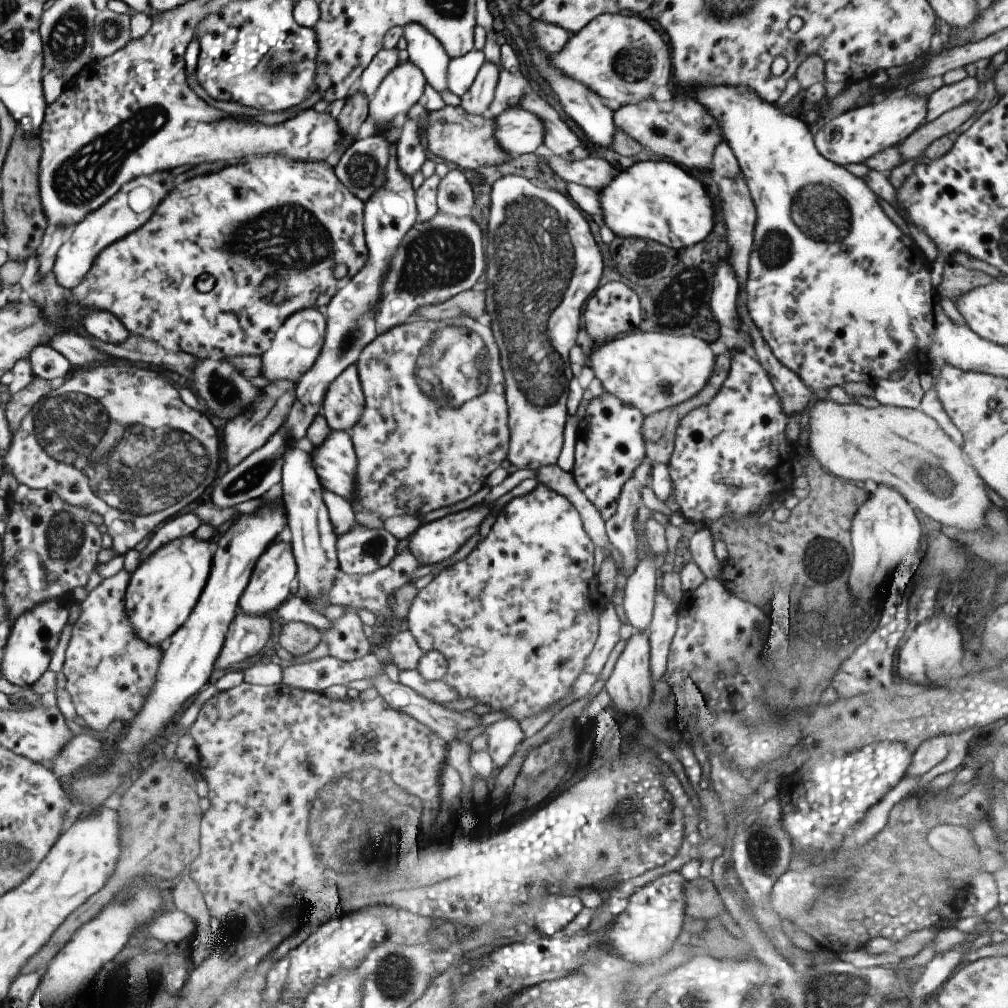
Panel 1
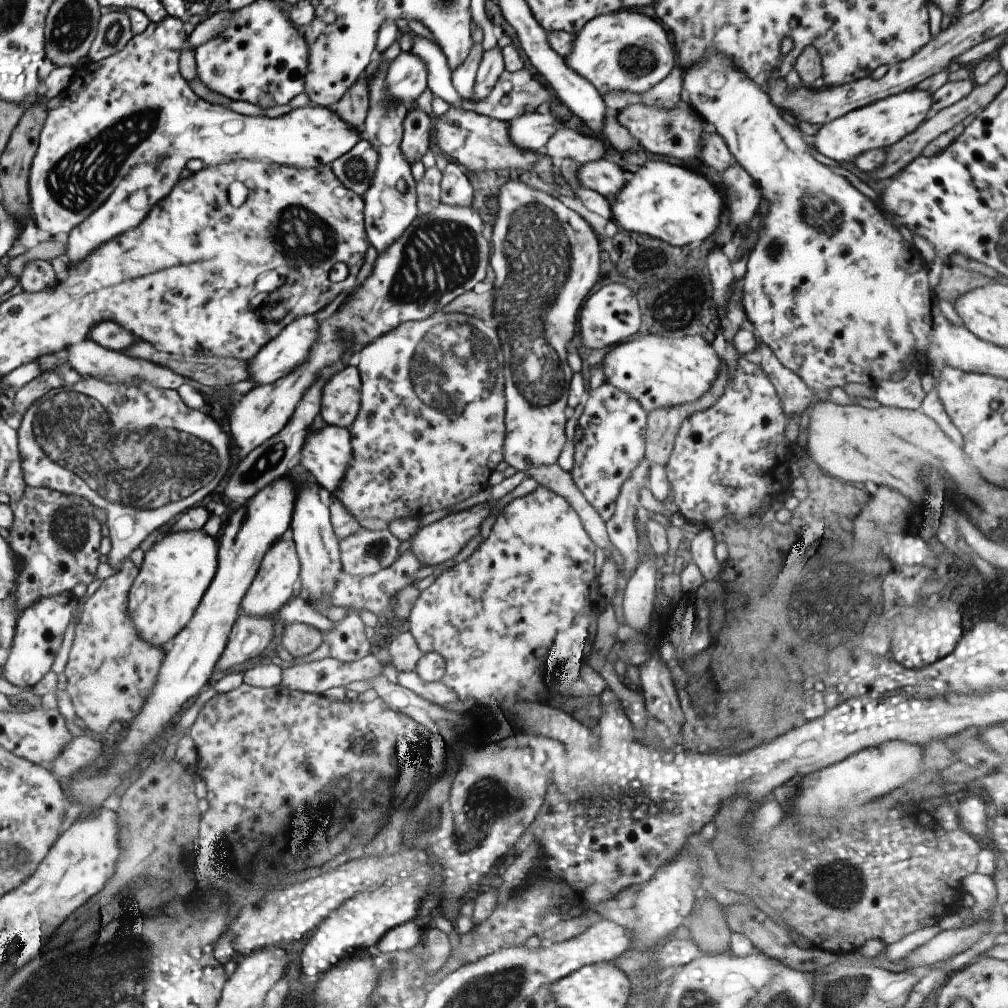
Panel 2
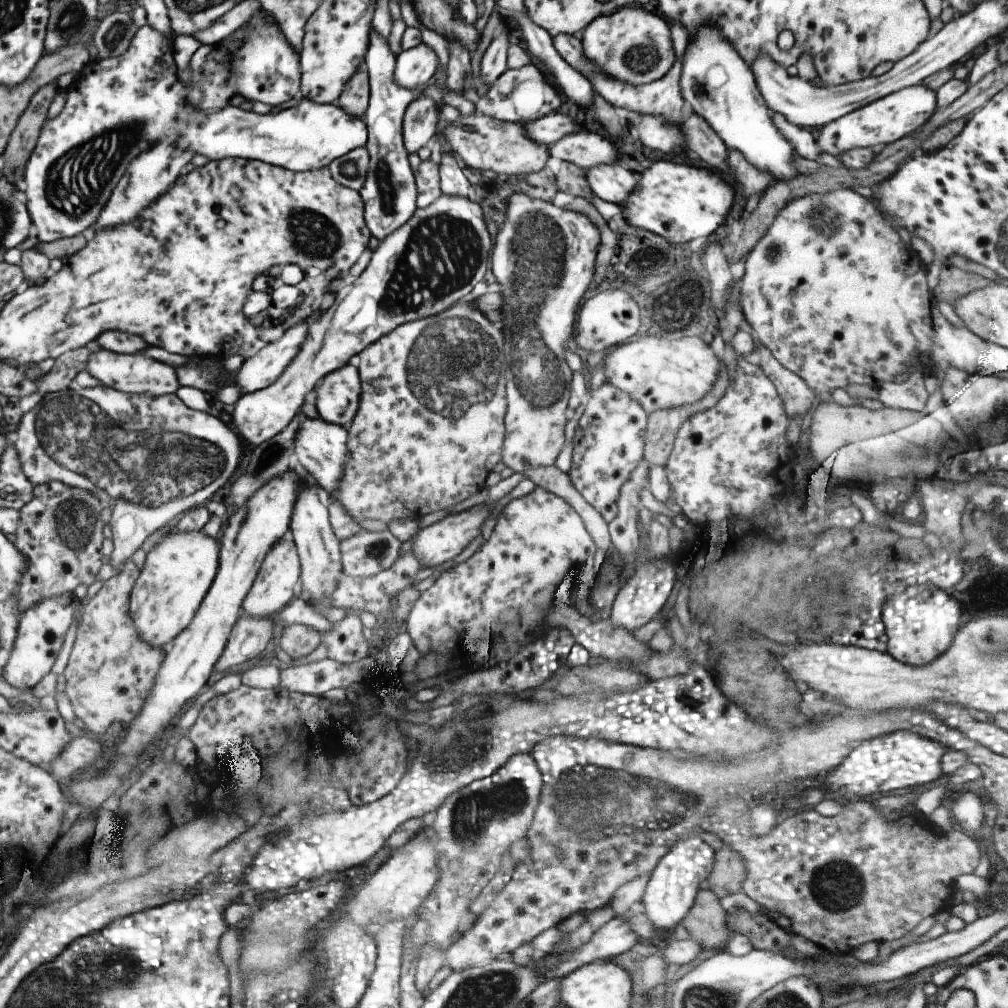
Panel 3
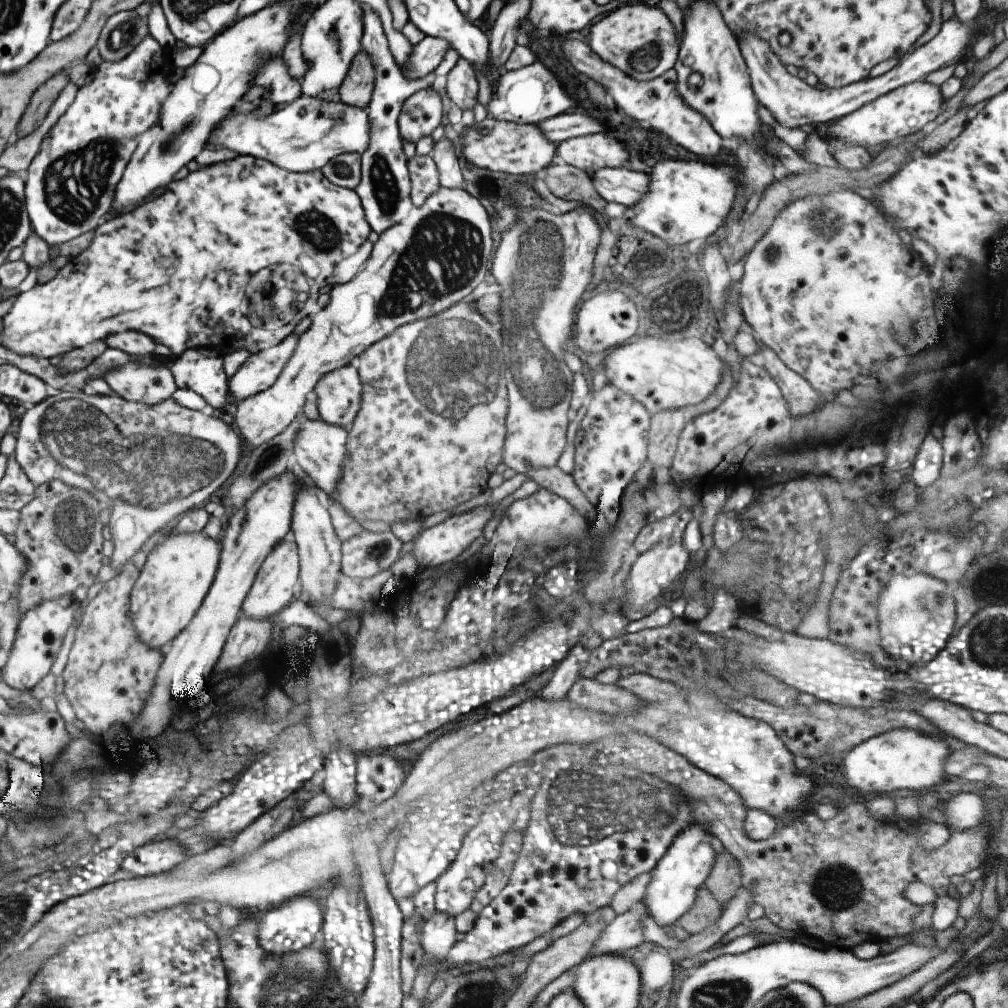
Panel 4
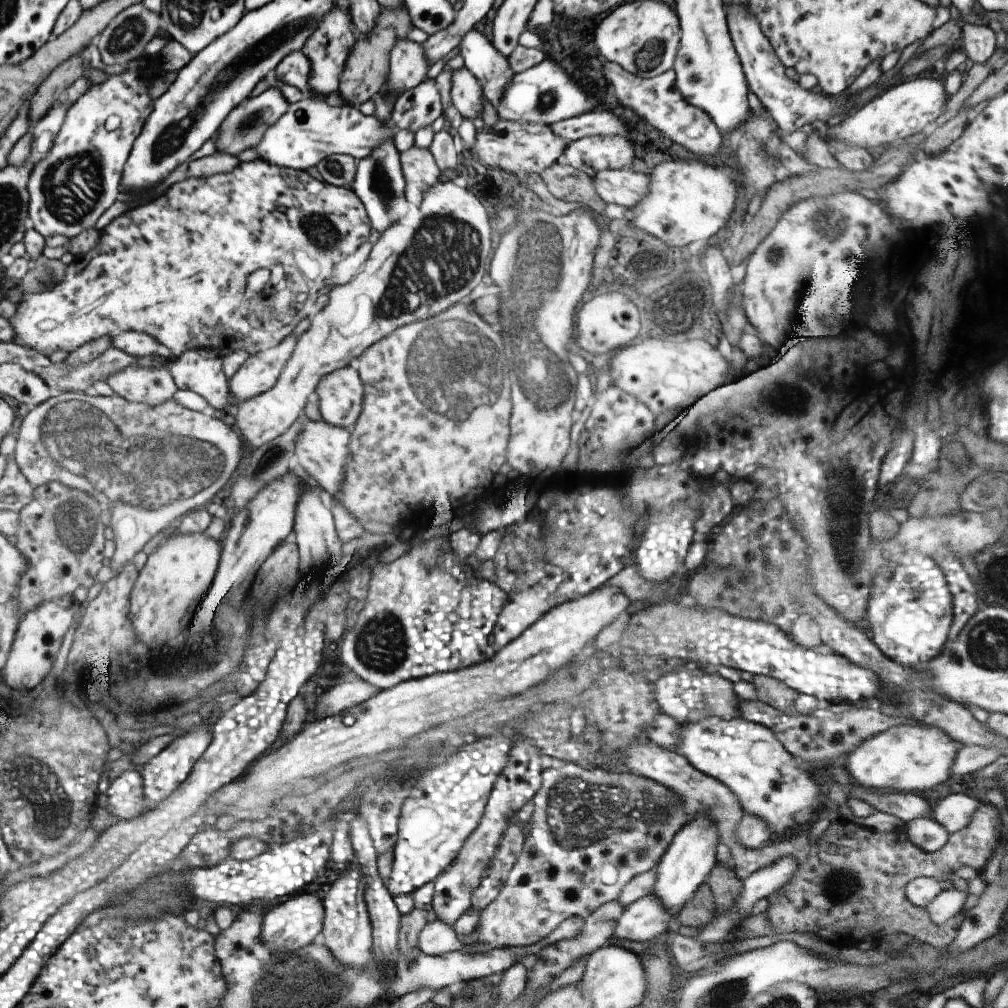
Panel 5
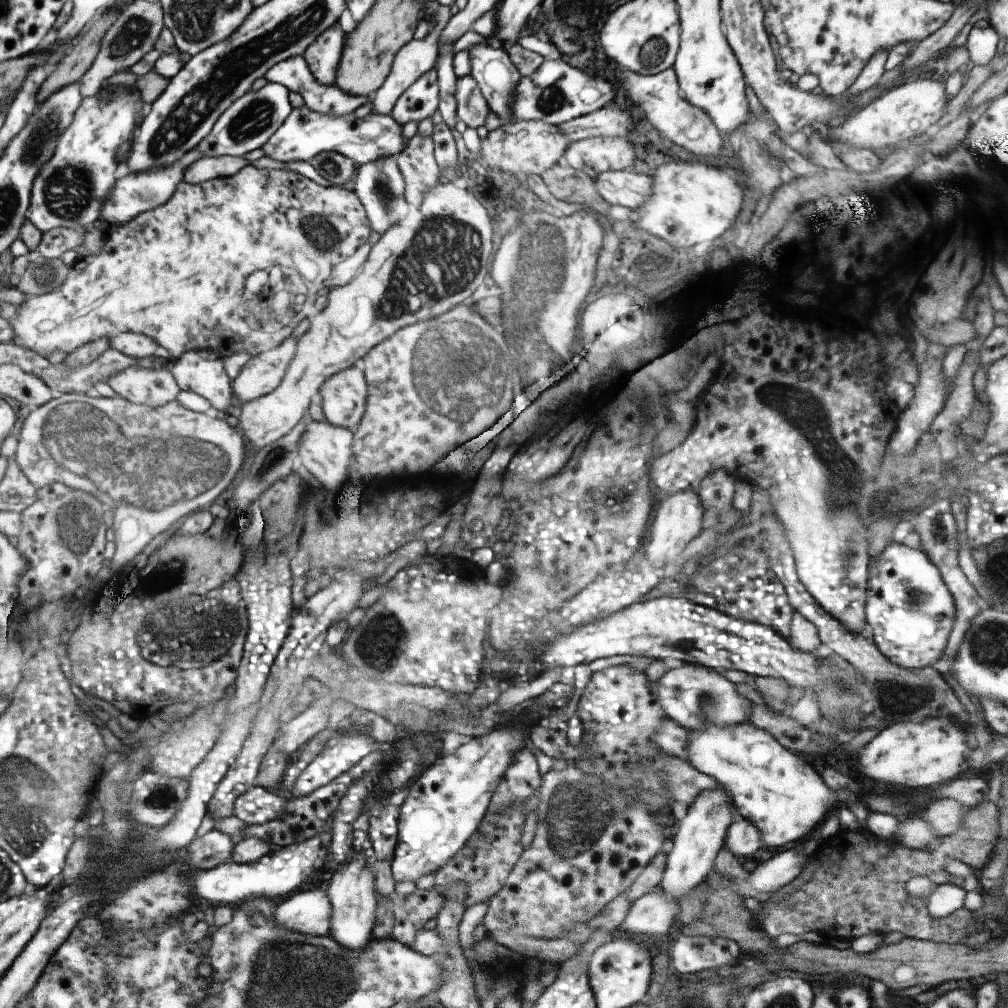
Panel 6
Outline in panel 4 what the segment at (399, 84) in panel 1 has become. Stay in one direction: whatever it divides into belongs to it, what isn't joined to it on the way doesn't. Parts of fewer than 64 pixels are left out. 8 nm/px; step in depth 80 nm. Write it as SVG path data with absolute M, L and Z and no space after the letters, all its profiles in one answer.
M425 35L422 40L412 46L407 64L401 74L407 79L425 76L428 72L436 71L436 66L449 50L449 43L444 38Z

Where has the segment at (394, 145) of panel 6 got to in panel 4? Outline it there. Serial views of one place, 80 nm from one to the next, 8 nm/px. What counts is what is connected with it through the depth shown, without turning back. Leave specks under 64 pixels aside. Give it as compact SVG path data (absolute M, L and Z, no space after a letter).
M301 94L281 110L263 118L231 112L209 135L208 142L217 148L228 148L238 155L263 159L289 172L320 170L334 156L343 153L360 155L368 146L370 122L365 109L339 101L332 103Z

